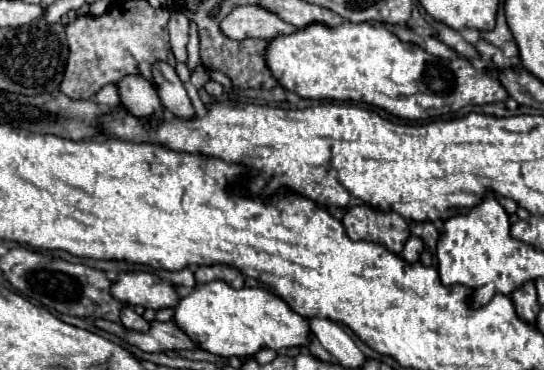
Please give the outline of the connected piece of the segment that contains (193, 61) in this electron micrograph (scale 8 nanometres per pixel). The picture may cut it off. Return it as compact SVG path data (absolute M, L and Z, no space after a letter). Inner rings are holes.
M190 20L189 42L187 45L187 66L190 71L193 71L199 65L201 65L201 59L199 55L199 41L200 39L197 31L197 25L194 21Z

